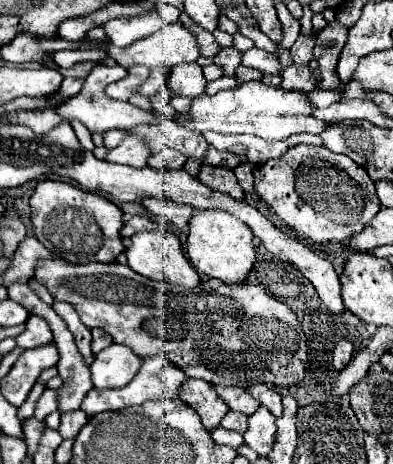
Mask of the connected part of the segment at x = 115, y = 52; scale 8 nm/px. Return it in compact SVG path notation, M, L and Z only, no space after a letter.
M174 22L174 24L168 24L164 26L162 30L158 30L156 34L148 36L146 40L138 40L126 48L120 48L120 46L114 46L112 42L100 42L98 44L100 50L106 52L106 56L110 60L114 60L116 64L120 64L122 68L130 68L134 64L144 64L148 68L174 68L178 64L186 64L186 62L196 62L198 60L198 46L196 46L196 40L194 36L180 24L180 22Z

